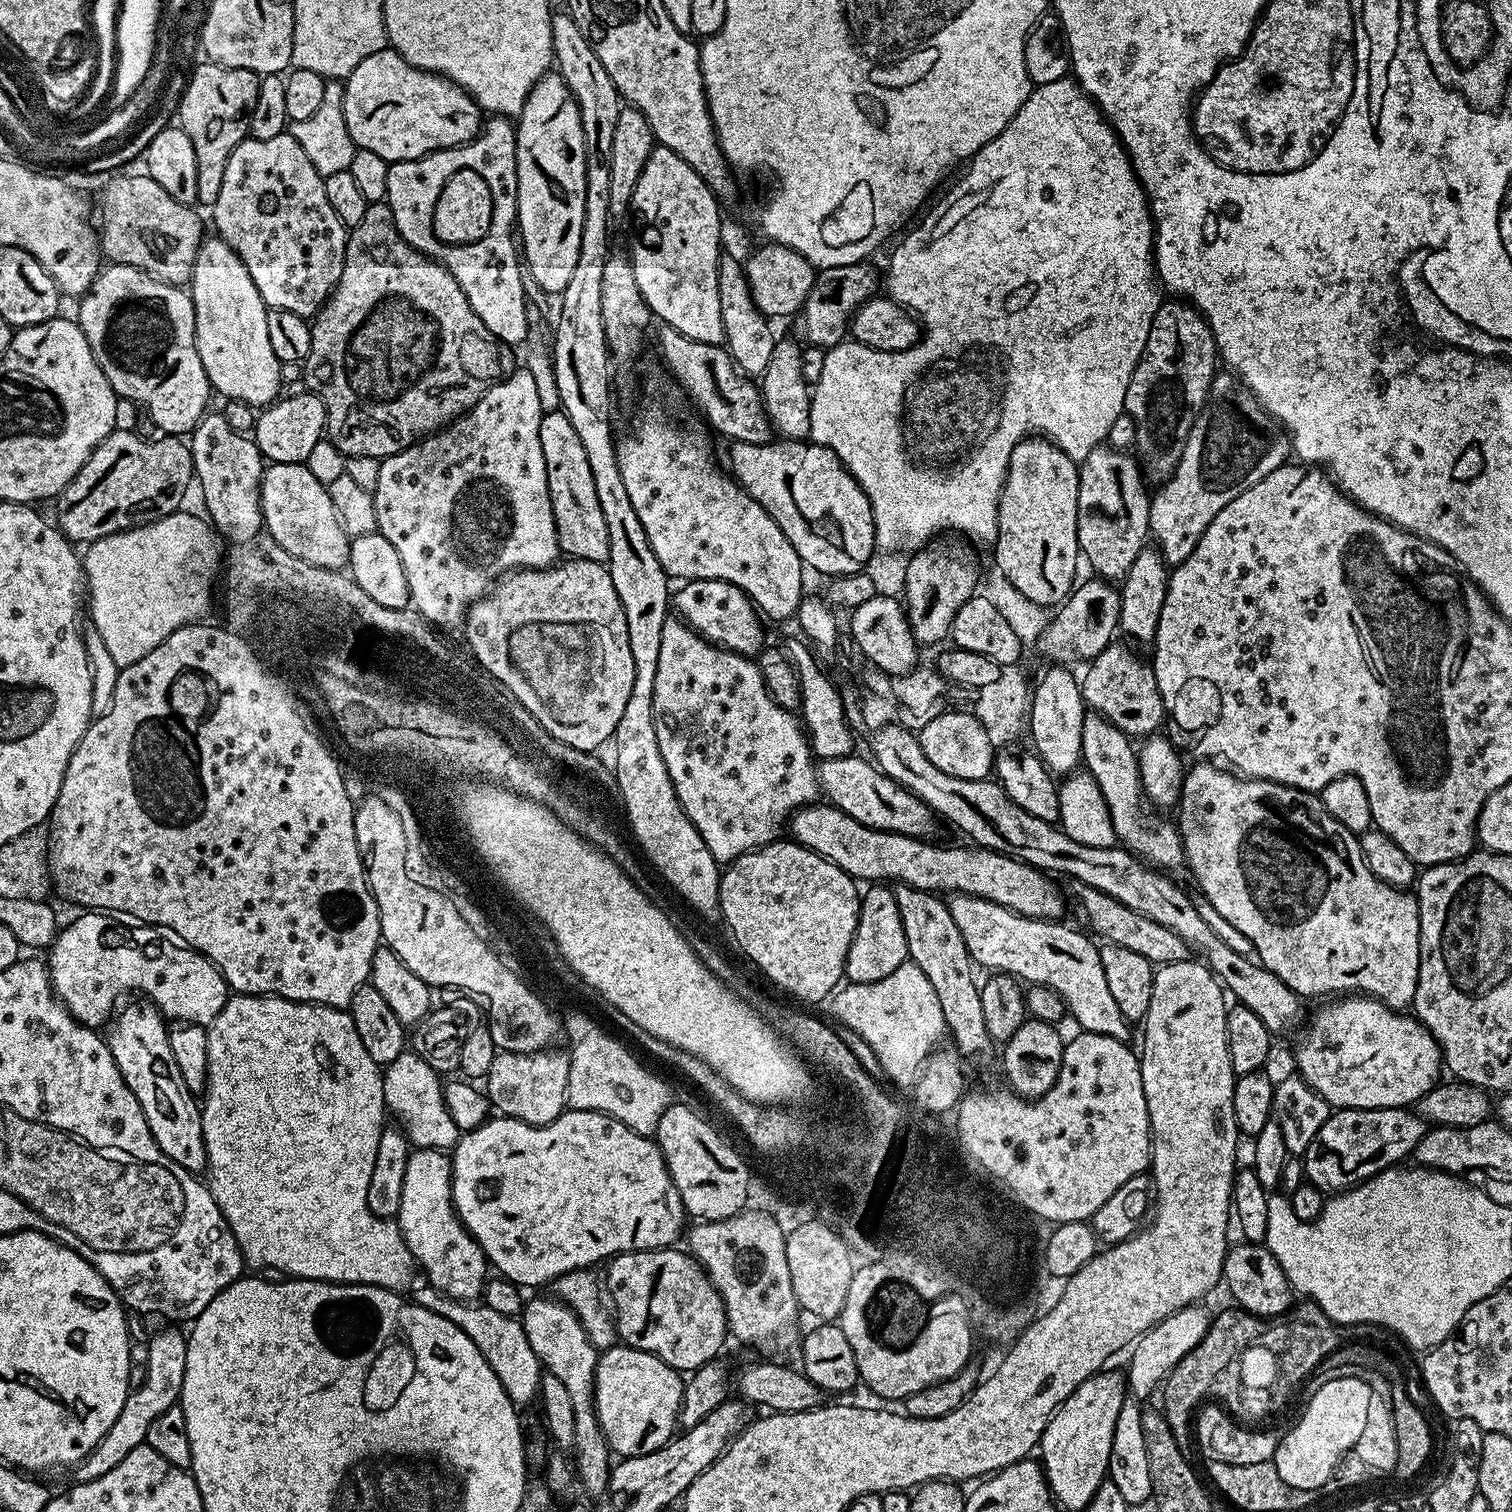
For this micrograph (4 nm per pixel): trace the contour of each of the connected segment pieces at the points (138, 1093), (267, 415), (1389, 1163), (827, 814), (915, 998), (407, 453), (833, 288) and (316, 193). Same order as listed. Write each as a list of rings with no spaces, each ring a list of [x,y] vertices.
[[[147,998],[136,999],[140,1000],[126,1005],[124,1009],[121,1007],[115,1013],[106,1032],[108,1049],[110,1054],[114,1054],[114,1062],[122,1074],[126,1086],[130,1086],[134,1098],[138,1098],[138,1106],[142,1106],[142,1114],[150,1126],[150,1134],[154,1134],[154,1142],[158,1142],[162,1154],[166,1154],[166,1158],[178,1162],[178,1166],[182,1166],[187,1172],[203,1173],[208,1167],[208,1155],[200,1121],[201,1105],[198,1103],[197,1097],[186,1086],[186,1082],[182,1082],[182,1070],[178,1070],[178,1062],[174,1062],[174,1053],[170,1050],[169,1025],[160,1015],[159,1008]]]
[[[304,390],[301,396],[288,396],[267,405],[255,417],[254,439],[265,461],[274,464],[303,464],[310,450],[326,432],[324,404],[319,396]]]
[[[1342,1108],[1333,1111],[1332,1117],[1314,1134],[1314,1142],[1305,1150],[1302,1157],[1304,1163],[1303,1179],[1320,1189],[1325,1194],[1345,1192],[1347,1188],[1355,1188],[1364,1180],[1374,1178],[1388,1168],[1395,1168],[1415,1153],[1418,1142],[1428,1133],[1429,1125],[1420,1117],[1419,1112],[1408,1108]]]
[[[813,802],[796,809],[790,817],[791,828],[790,836],[795,843],[834,862],[834,866],[857,882],[895,882],[935,894],[964,893],[988,899],[1030,919],[1059,921],[1063,917],[1060,915],[1064,912],[1064,896],[1049,873],[993,848],[939,848],[919,836],[867,828],[827,802]]]
[[[913,962],[898,966],[894,974],[886,974],[886,978],[878,978],[878,982],[845,983],[831,997],[830,1004],[836,1020],[860,1035],[877,1055],[883,1075],[906,1090],[922,1075],[928,1056],[941,1043],[940,1035],[946,1032],[941,1003],[934,988]]]
[[[516,370],[513,371],[512,375],[504,377],[499,384],[494,385],[459,420],[452,421],[448,427],[441,428],[439,432],[433,432],[432,435],[425,436],[420,443],[411,444],[406,450],[402,450],[393,456],[385,456],[380,460],[378,486],[374,493],[376,497],[376,527],[388,539],[390,546],[394,546],[394,550],[398,550],[398,558],[402,558],[402,570],[406,570],[408,598],[411,607],[429,625],[459,625],[468,609],[490,591],[501,574],[507,574],[522,568],[551,568],[553,564],[561,559],[560,543],[554,526],[554,510],[552,509],[550,490],[546,482],[546,466],[542,458],[541,415],[538,390],[534,386],[533,376],[527,370]]]
[[[872,262],[847,264],[822,268],[817,271],[816,281],[798,313],[800,332],[814,348],[830,349],[841,343],[849,331],[852,315],[882,288],[882,276],[876,273]]]
[[[285,130],[277,137],[261,141],[245,138],[236,147],[234,154],[230,154],[230,162],[226,162],[226,174],[222,177],[222,191],[218,194],[218,202],[214,202],[214,206],[210,209],[210,216],[216,223],[215,235],[219,239],[225,240],[236,251],[238,258],[242,258],[250,278],[254,278],[254,286],[258,286],[258,294],[262,298],[262,302],[270,310],[274,308],[290,310],[290,314],[298,314],[305,318],[315,317],[331,296],[332,291],[336,289],[338,278],[342,278],[342,266],[348,245],[349,229],[344,227],[338,218],[338,214],[334,214],[334,206],[330,206],[330,198],[326,198],[324,177],[318,174],[318,170],[314,170],[310,158],[306,158],[306,153],[302,150],[302,146],[298,146],[298,142],[292,137],[291,131]]]

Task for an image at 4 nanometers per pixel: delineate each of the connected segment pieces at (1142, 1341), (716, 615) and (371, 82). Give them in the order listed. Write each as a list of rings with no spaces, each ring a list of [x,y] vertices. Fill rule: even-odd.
[[[1188,1305],[1183,1310],[1173,1315],[1168,1315],[1166,1319],[1162,1319],[1160,1323],[1137,1337],[1133,1343],[1128,1366],[1126,1371],[1126,1388],[1129,1395],[1138,1402],[1144,1402],[1156,1388],[1163,1383],[1170,1369],[1178,1363],[1201,1341],[1208,1329],[1211,1320],[1209,1313],[1205,1313],[1200,1307],[1201,1305]]]
[[[690,580],[681,583],[679,587],[674,592],[675,615],[694,629],[703,640],[709,640],[718,648],[725,648],[749,658],[759,657],[764,651],[765,621],[741,588],[721,580]]]
[[[391,47],[383,48],[378,54],[370,54],[370,58],[362,58],[343,85],[344,117],[350,138],[357,146],[373,151],[389,162],[413,160],[443,148],[456,148],[480,135],[482,109],[464,89],[437,73],[423,72],[410,66],[410,62],[403,60]]]

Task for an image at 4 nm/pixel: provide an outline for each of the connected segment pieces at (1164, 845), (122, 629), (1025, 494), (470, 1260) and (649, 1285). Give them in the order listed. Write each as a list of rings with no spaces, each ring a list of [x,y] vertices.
[[[1094,711],[1085,713],[1082,726],[1081,761],[1102,791],[1110,810],[1117,841],[1145,863],[1166,872],[1175,872],[1185,865],[1184,844],[1180,831],[1158,817],[1148,816],[1146,797],[1141,786],[1139,757],[1131,739]]]
[[[177,510],[137,528],[115,532],[106,538],[98,538],[87,545],[82,556],[86,577],[86,596],[92,599],[90,623],[106,642],[107,651],[119,669],[138,662],[154,646],[158,646],[174,630],[187,624],[203,621],[212,608],[212,587],[217,587],[222,572],[225,545],[222,537],[203,515]]]
[[[1047,438],[1018,442],[1010,454],[998,506],[998,534],[994,545],[996,568],[1036,605],[1063,604],[1077,583],[1079,481],[1077,461],[1071,460]]]
[[[416,1148],[408,1157],[406,1178],[402,1180],[402,1202],[398,1214],[394,1217],[400,1225],[400,1233],[416,1261],[419,1271],[428,1275],[427,1283],[440,1291],[443,1296],[465,1302],[472,1302],[483,1293],[490,1279],[490,1265],[482,1246],[460,1221],[452,1201],[452,1157],[439,1148]]]
[[[655,1248],[611,1257],[606,1264],[606,1292],[614,1309],[616,1335],[627,1347],[654,1354],[677,1372],[691,1374],[721,1355],[724,1336],[729,1335],[728,1320],[708,1273],[695,1256],[678,1249]]]

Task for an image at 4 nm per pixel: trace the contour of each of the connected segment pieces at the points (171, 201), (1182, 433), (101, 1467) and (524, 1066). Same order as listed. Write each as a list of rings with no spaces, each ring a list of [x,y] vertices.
[[[116,174],[100,196],[100,251],[111,263],[141,268],[155,280],[184,286],[191,281],[196,255],[206,239],[195,207],[178,202],[147,174]]]
[[[1184,302],[1172,303],[1176,304],[1161,303],[1160,309],[1154,314],[1154,322],[1150,326],[1150,338],[1146,338],[1142,358],[1138,366],[1134,366],[1130,386],[1126,386],[1124,403],[1125,413],[1136,423],[1134,452],[1138,457],[1140,471],[1143,472],[1145,481],[1152,483],[1153,480],[1153,485],[1156,486],[1163,485],[1164,481],[1174,474],[1196,416],[1204,411],[1204,403],[1208,401],[1212,377],[1218,371],[1218,353],[1216,339],[1212,337],[1212,325],[1196,311],[1195,307]]]
[[[156,1332],[148,1340],[148,1353],[144,1356],[144,1381],[140,1389],[129,1391],[128,1400],[122,1406],[122,1414],[118,1414],[118,1422],[106,1430],[106,1434],[98,1442],[98,1446],[90,1454],[86,1454],[71,1469],[72,1480],[78,1484],[94,1482],[94,1478],[102,1478],[102,1474],[114,1470],[130,1450],[146,1441],[146,1430],[150,1430],[150,1422],[158,1418],[170,1406],[178,1403],[182,1382],[186,1378],[186,1350],[188,1337],[180,1332]]]
[[[497,1051],[486,1077],[486,1095],[489,1105],[499,1115],[509,1116],[527,1124],[549,1124],[566,1111],[568,1099],[569,1053]]]

